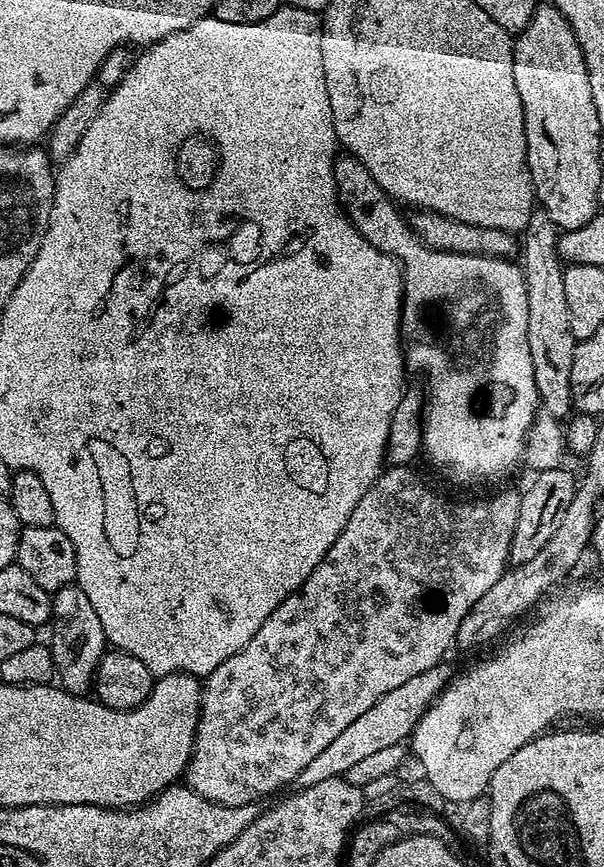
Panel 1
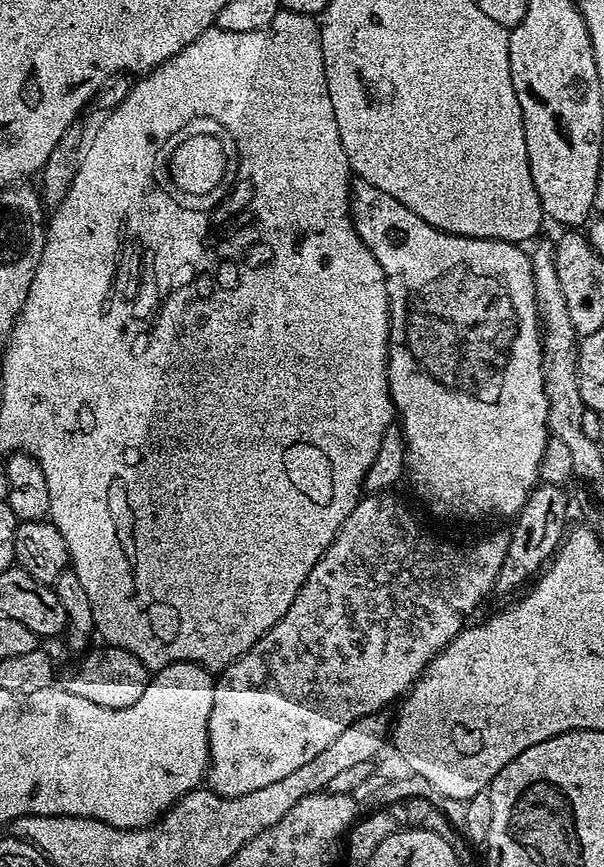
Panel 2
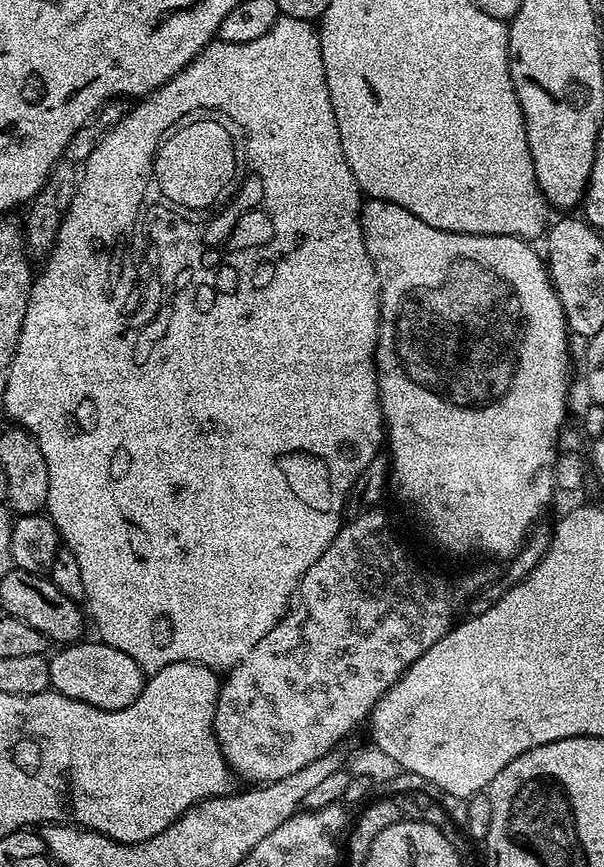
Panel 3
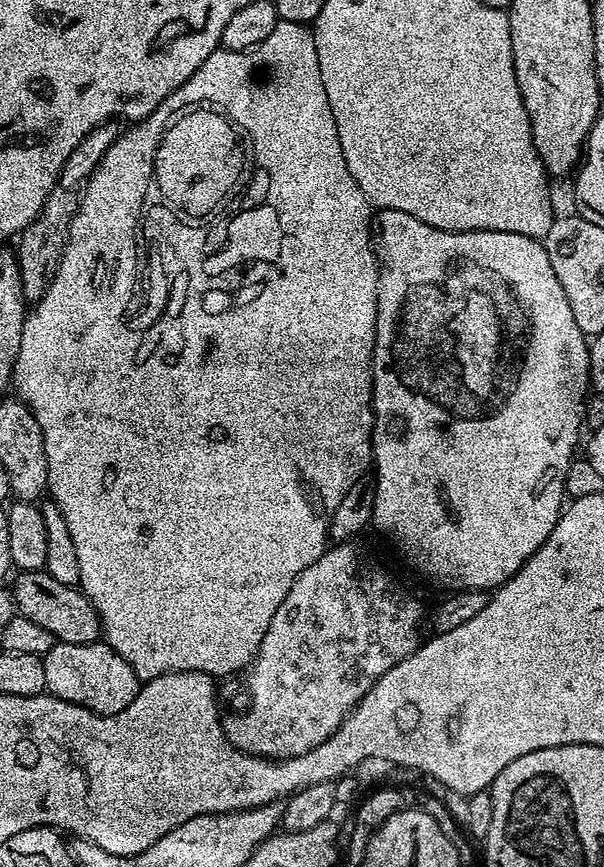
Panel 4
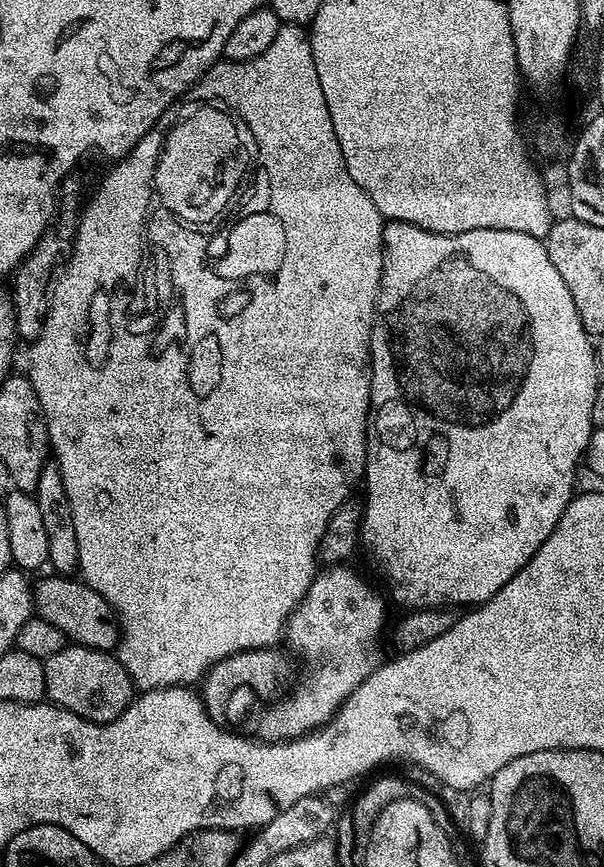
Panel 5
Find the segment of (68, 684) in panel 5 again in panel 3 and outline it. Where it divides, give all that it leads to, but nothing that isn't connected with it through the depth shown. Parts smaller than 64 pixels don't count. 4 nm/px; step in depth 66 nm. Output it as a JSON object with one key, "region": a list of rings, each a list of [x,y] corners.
{"region":[[[77,642],[61,647],[60,652],[51,653],[50,685],[63,696],[86,702],[95,708],[117,712],[133,704],[142,694],[146,683],[143,668],[130,658],[130,654],[122,654],[122,650],[114,650],[114,646],[103,642],[84,644]]]}

